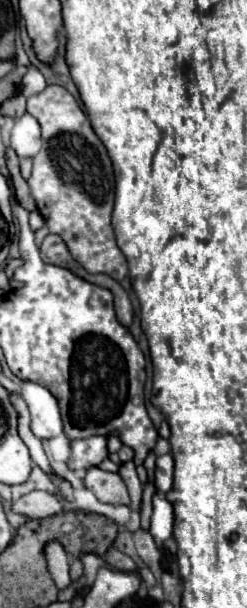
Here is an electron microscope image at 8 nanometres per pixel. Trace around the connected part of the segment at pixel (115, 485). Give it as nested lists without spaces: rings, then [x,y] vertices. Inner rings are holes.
[[[89,468],[85,474],[85,486],[97,496],[99,502],[113,504],[113,506],[129,506],[129,492],[119,474],[105,472],[101,468]]]

